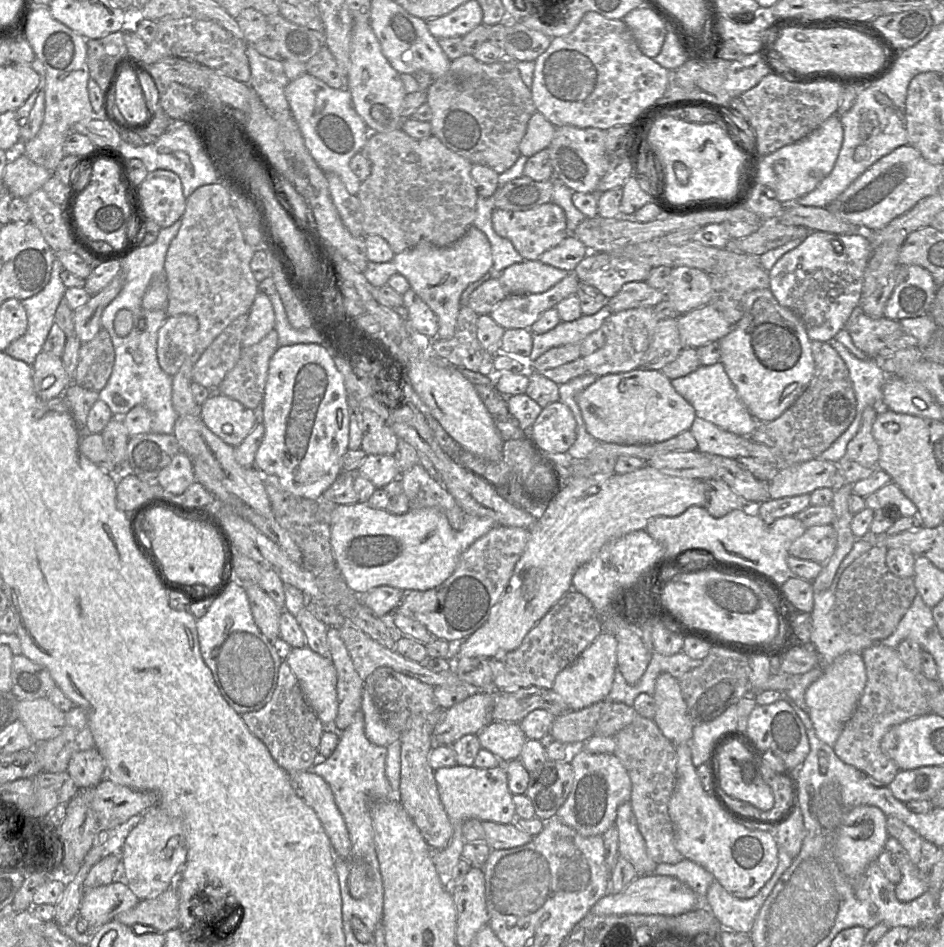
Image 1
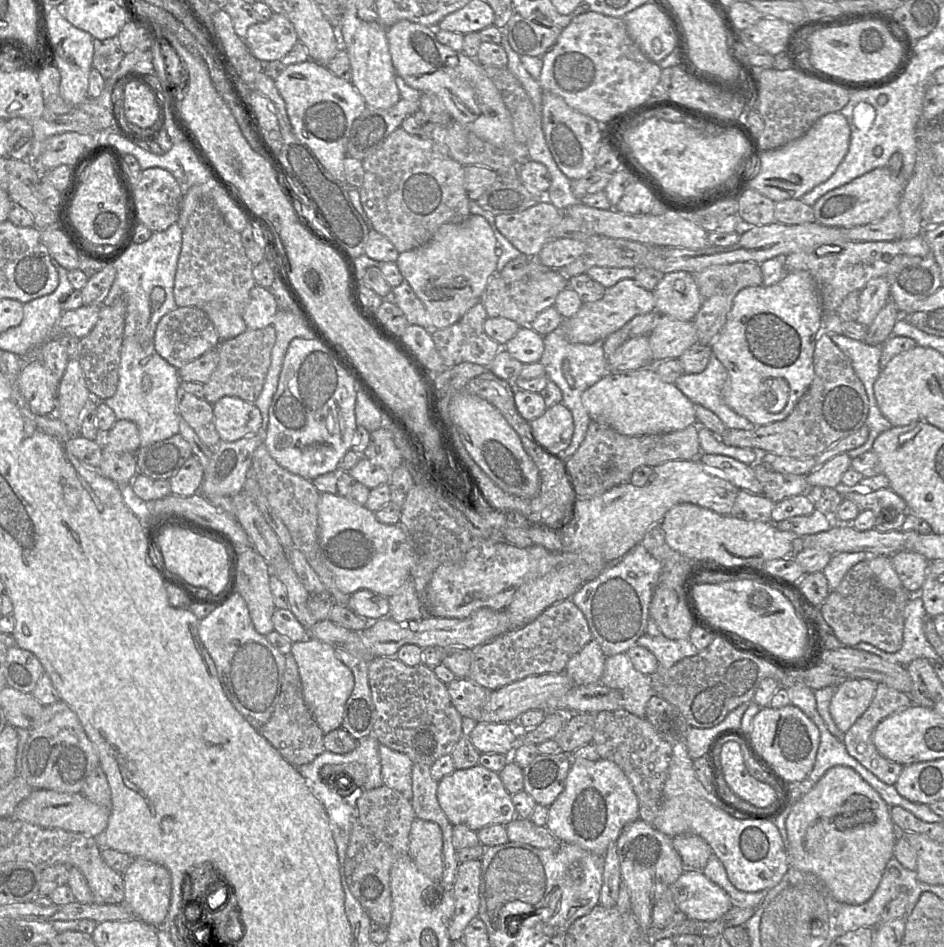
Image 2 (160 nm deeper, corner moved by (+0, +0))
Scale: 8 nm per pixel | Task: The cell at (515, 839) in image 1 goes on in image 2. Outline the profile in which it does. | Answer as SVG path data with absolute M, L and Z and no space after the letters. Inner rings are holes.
M515 817L505 828L510 842L549 850L558 850L562 844L546 826L537 826L530 819Z

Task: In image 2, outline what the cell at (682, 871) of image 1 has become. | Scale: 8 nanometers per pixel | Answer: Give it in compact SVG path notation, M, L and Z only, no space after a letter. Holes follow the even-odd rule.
M680 834L672 838L672 845L679 854L685 869L702 871L712 856L706 841L695 834Z

